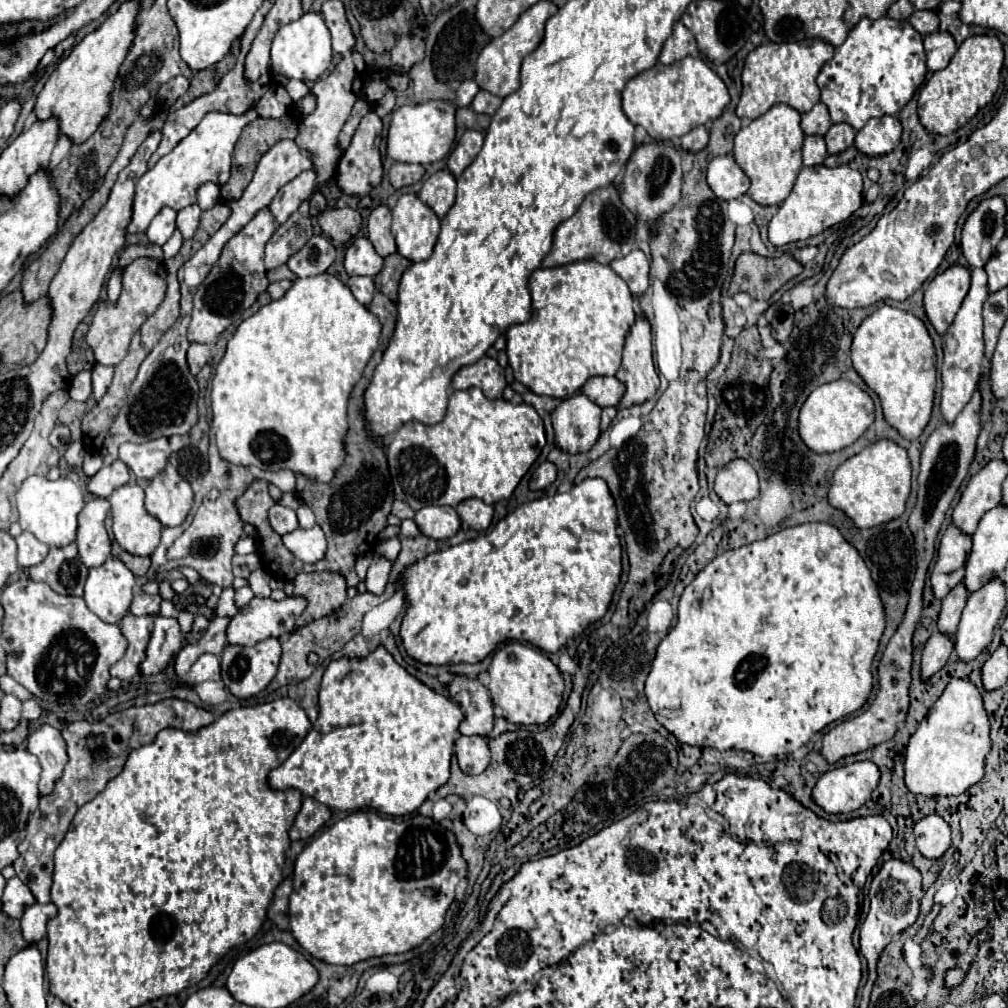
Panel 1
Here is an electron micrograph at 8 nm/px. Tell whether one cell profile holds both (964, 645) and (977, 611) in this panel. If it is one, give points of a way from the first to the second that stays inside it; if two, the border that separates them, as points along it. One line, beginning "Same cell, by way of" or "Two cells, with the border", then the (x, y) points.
Same cell, by way of (966, 628)

